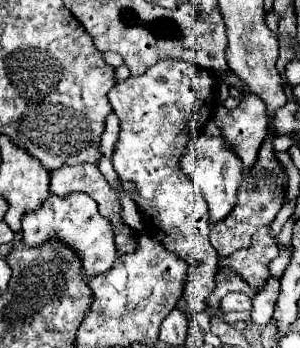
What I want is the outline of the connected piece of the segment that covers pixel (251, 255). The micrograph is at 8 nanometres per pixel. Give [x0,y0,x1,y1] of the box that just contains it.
[219,227,277,289]

